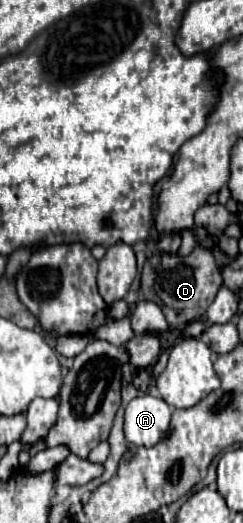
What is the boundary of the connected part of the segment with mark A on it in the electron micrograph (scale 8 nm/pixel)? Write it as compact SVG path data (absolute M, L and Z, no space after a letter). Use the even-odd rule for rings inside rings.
M149 393L137 395L125 409L125 439L133 445L153 447L169 429L171 407Z

